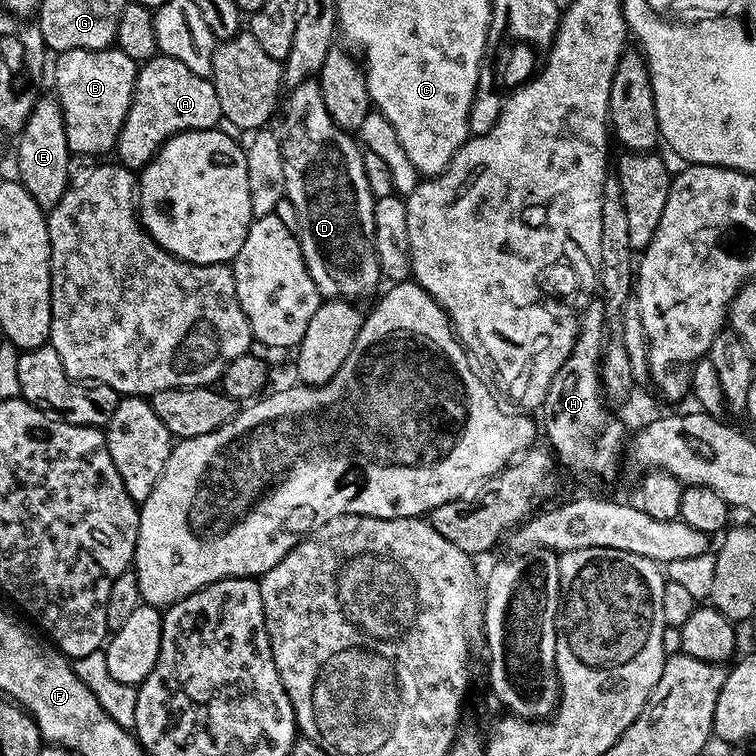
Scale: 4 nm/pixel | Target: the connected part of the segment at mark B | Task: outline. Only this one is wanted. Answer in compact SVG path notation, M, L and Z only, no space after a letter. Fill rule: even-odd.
M115 46L102 50L71 48L56 59L54 95L64 112L66 142L72 153L95 157L98 152L111 153L122 130L122 122L132 105L136 85L137 61Z

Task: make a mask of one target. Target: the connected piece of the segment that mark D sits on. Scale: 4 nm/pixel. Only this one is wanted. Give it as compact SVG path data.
M315 79L303 80L302 83L295 85L291 89L291 92L292 94L289 98L287 95L282 108L282 116L284 112L284 132L281 131L279 133L279 140L282 158L285 160L285 197L290 202L294 202L294 210L298 210L298 222L300 223L298 239L300 249L304 255L304 261L306 262L306 270L310 270L310 278L314 278L314 286L320 291L321 297L329 300L350 300L353 302L360 302L363 296L373 295L372 297L375 297L377 295L376 287L382 284L380 263L378 262L378 254L374 246L374 206L377 199L372 195L370 182L366 178L364 152L353 133L345 132L344 129L336 125L334 118L330 114L330 110L326 110L326 102L322 102L322 90Z

